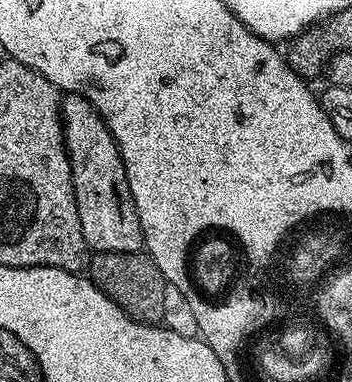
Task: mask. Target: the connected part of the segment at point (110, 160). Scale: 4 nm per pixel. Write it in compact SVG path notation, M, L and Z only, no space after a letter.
M66 94L62 100L62 131L66 137L66 155L70 157L80 228L87 247L99 254L141 251L140 216L136 216L122 157L106 121L82 94Z

